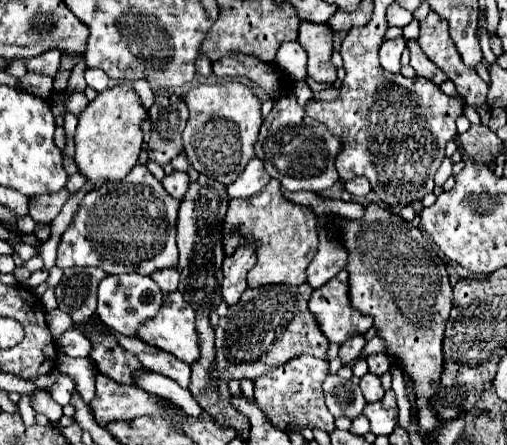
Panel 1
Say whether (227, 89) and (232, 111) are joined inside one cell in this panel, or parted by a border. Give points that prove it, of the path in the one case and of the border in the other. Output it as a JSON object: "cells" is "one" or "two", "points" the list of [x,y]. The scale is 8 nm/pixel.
{"cells":"one","points":[[230,99]]}

